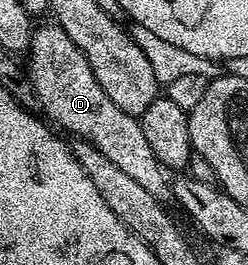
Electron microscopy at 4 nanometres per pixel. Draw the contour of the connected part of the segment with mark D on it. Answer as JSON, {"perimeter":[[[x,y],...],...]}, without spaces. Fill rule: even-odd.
{"perimeter":[[[56,24],[40,29],[38,27],[31,35],[28,56],[29,62],[25,64],[26,69],[27,66],[29,68],[27,77],[34,86],[36,101],[41,108],[43,106],[44,112],[63,129],[71,132],[70,135],[96,146],[105,158],[136,179],[158,201],[170,203],[173,198],[170,183],[150,149],[138,119],[113,104],[93,74],[86,56],[73,44],[66,32]]]}

